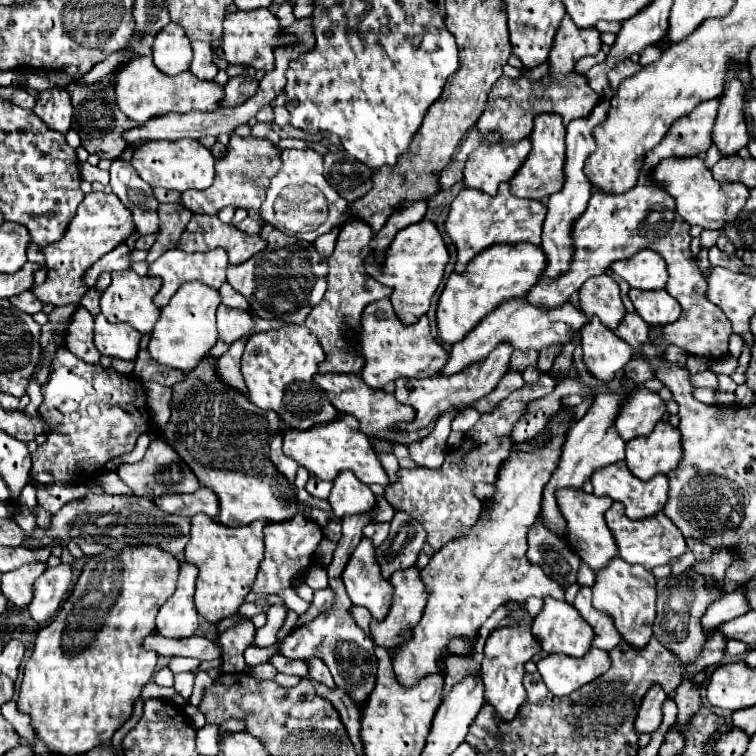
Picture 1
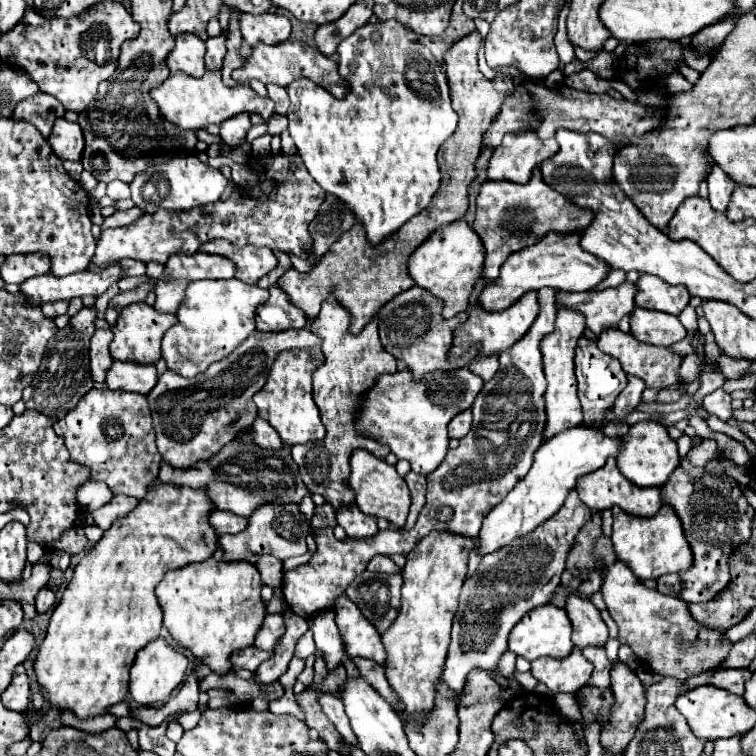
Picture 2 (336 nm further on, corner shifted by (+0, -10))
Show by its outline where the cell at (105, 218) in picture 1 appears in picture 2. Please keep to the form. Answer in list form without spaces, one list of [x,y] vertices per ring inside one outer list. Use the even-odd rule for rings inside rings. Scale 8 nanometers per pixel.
[[[267,155],[251,157],[247,167],[255,171],[259,185],[241,189],[235,187],[227,201],[215,201],[207,207],[197,207],[191,211],[157,211],[145,213],[131,225],[119,229],[107,229],[101,233],[97,251],[91,259],[95,265],[109,265],[121,259],[137,259],[143,263],[155,261],[165,265],[171,253],[183,249],[193,255],[197,249],[211,239],[227,239],[229,243],[243,247],[269,247],[271,251],[283,251],[307,259],[307,249],[311,247],[311,235],[307,231],[309,223],[315,219],[321,203],[325,201],[323,189],[307,175],[307,169],[297,157]]]

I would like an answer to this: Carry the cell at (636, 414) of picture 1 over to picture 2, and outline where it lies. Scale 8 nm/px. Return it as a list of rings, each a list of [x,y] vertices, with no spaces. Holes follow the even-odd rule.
[[[581,425],[547,439],[543,447],[539,447],[539,451],[535,453],[535,463],[531,471],[525,475],[525,479],[521,479],[509,491],[509,495],[483,519],[481,531],[477,535],[479,541],[477,553],[479,555],[493,553],[509,545],[513,539],[525,537],[535,527],[545,523],[561,509],[561,505],[567,499],[567,493],[575,489],[577,477],[593,473],[599,467],[603,467],[605,459],[617,457],[621,445],[623,445],[621,439],[607,439],[607,435],[603,435],[603,429],[587,431],[587,427]]]

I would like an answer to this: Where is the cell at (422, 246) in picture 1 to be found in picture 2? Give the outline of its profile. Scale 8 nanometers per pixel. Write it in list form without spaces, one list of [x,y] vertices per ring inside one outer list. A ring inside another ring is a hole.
[[[457,219],[449,225],[439,227],[433,231],[409,257],[409,273],[415,285],[431,291],[435,297],[445,301],[443,317],[451,319],[457,313],[467,309],[469,295],[483,277],[483,263],[485,263],[485,249],[479,235],[467,225],[465,219]]]

